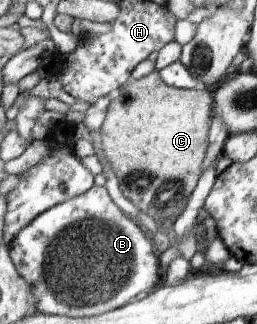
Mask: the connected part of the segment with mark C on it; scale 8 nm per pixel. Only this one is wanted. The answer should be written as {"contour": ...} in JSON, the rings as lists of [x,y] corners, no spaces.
{"contour":[[[156,68],[120,87],[112,95],[105,122],[102,123],[100,138],[106,160],[110,162],[114,174],[121,181],[121,189],[144,214],[154,220],[178,218],[188,204],[190,194],[198,184],[202,172],[202,162],[208,148],[208,134],[213,119],[214,99],[206,89],[174,88],[162,80]]]}

